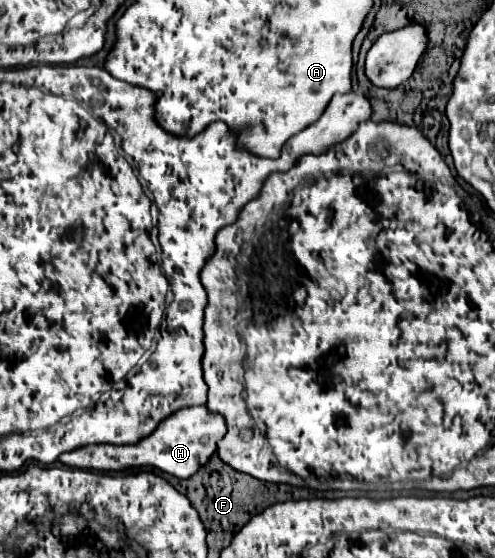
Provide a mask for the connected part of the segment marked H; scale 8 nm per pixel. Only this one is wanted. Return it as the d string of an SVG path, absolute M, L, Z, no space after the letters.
M206 405L180 409L178 413L166 417L148 437L142 437L136 445L86 445L64 453L60 461L78 469L100 469L100 471L120 471L128 467L156 467L164 473L176 475L180 479L192 477L216 451L220 437L226 433L226 421L220 413L212 413Z

